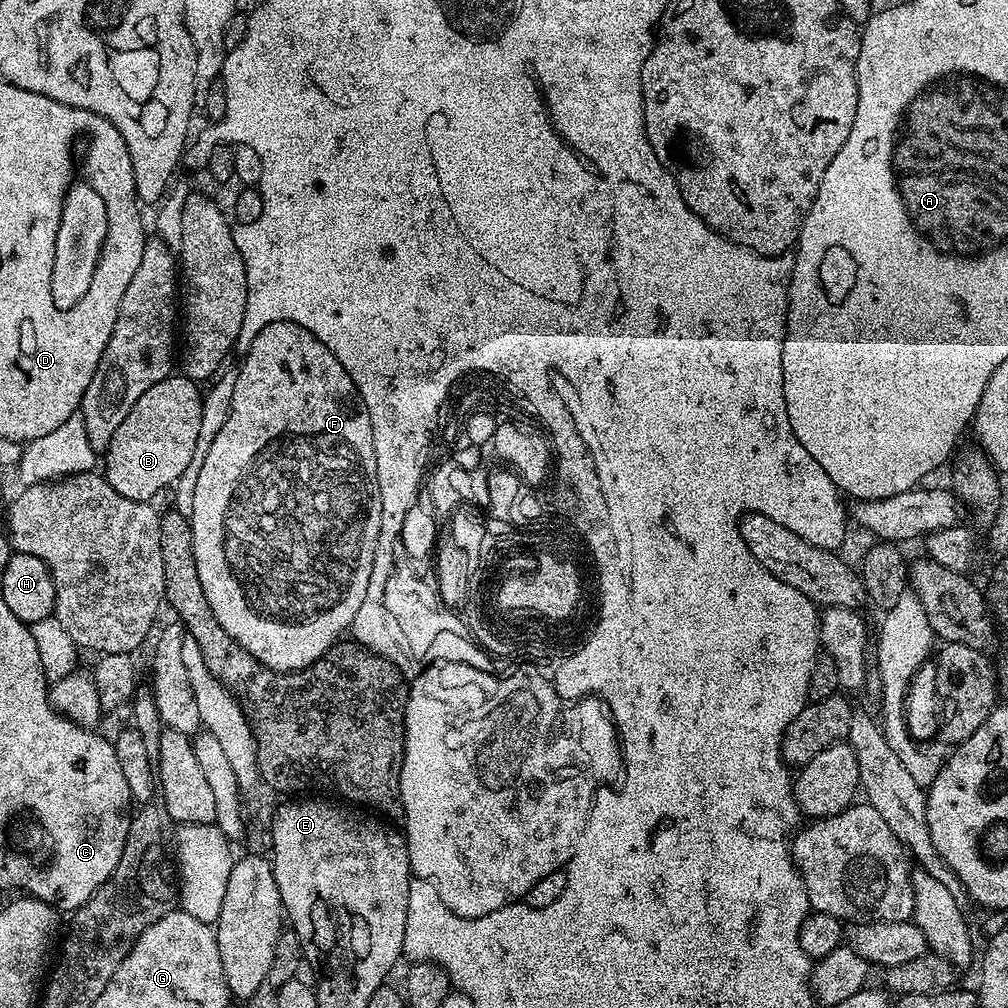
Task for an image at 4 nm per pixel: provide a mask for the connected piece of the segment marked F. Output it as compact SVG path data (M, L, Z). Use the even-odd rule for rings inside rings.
M289 320L270 322L265 328L258 330L254 342L250 342L250 346L243 356L244 361L238 364L237 382L234 387L233 402L230 404L229 417L226 418L226 422L222 423L221 430L215 435L214 442L211 443L210 450L206 453L206 460L202 465L202 470L199 471L198 486L195 487L194 508L190 517L192 541L194 542L194 562L198 566L198 582L202 582L206 602L210 602L210 610L214 610L214 618L218 618L218 626L222 626L222 630L226 630L226 634L230 634L230 638L237 640L243 648L250 650L250 654L254 654L254 658L258 658L258 662L270 666L276 672L298 672L302 668L309 668L318 658L322 658L322 654L330 651L343 637L340 635L343 632L345 635L351 629L354 614L358 614L358 605L362 602L362 598L366 598L366 586L370 583L370 570L374 566L374 546L378 542L378 530L380 529L380 495L378 494L378 470L374 458L374 434L370 426L370 414L362 402L359 390L356 389L356 383L350 378L350 374L346 374L346 370L342 370L342 362L338 362L338 358L334 358L334 354L330 350L326 350L326 346L322 346L322 342L318 342L318 338L314 338L314 334L310 334L310 330Z

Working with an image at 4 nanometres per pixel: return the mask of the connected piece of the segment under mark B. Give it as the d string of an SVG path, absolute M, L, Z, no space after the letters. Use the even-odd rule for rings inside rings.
M173 374L162 382L150 386L150 389L146 390L146 393L142 394L131 407L130 413L126 414L121 426L118 426L118 430L111 436L110 446L104 452L106 458L104 477L118 494L130 498L131 501L150 502L158 492L176 484L196 450L196 442L200 434L204 404L203 393L199 388L201 387L197 381L183 374Z

